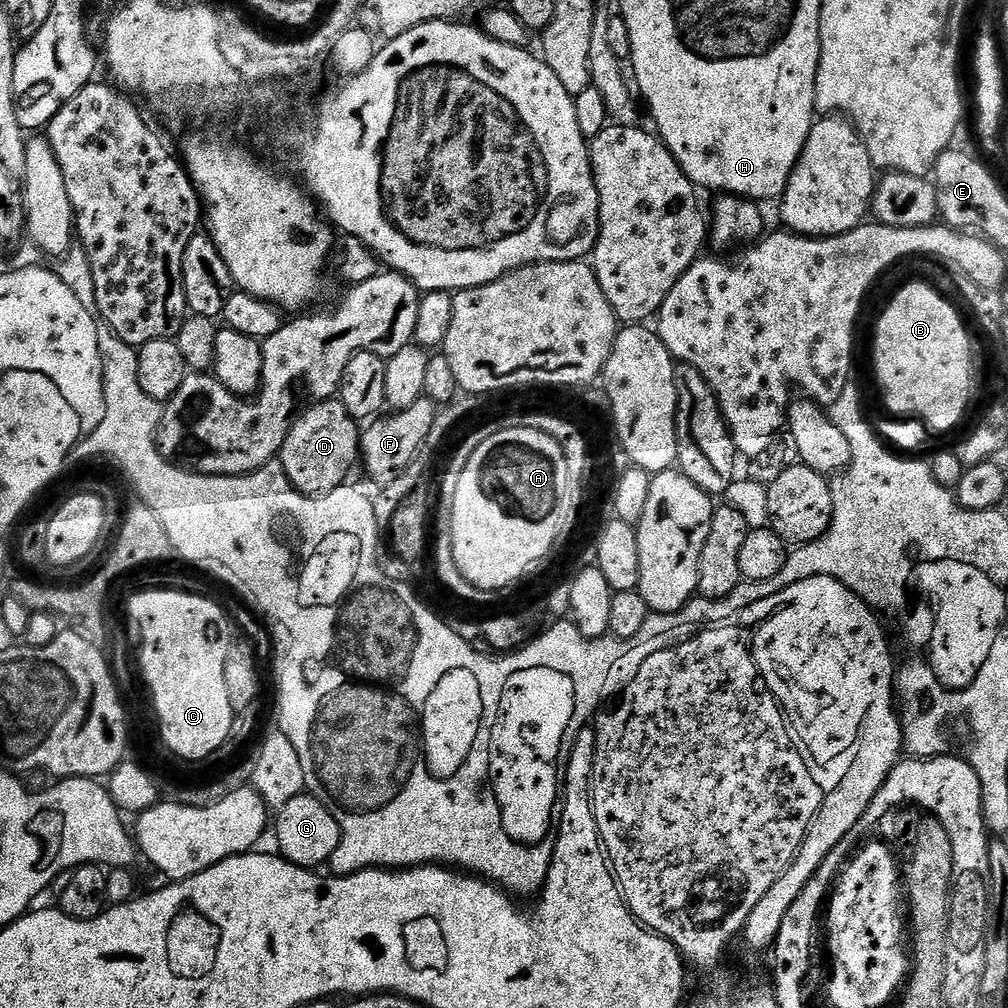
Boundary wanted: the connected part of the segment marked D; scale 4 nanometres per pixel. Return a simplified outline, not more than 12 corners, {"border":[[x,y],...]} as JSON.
{"border":[[338,398],[293,420],[279,461],[304,496],[341,487],[361,429]]}

